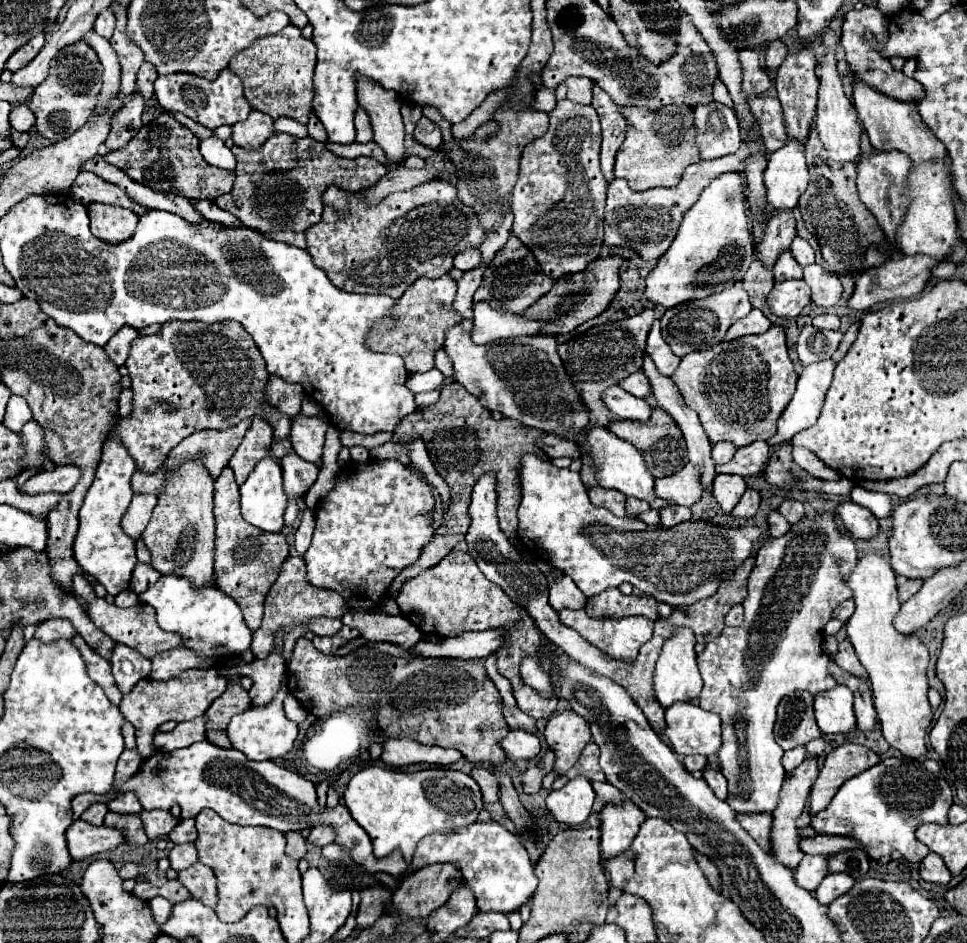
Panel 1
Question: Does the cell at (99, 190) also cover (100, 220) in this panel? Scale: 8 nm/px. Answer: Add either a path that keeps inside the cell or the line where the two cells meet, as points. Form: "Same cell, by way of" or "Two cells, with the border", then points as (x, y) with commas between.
Two cells, with the border (87, 206), (89, 205), (89, 203), (92, 202), (101, 202), (102, 204), (116, 205), (122, 208), (127, 208), (138, 214)

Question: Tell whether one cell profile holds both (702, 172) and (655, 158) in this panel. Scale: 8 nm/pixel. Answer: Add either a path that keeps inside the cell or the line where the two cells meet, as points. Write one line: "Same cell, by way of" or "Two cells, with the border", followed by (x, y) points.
Two cells, with the border (614, 178), (625, 179), (633, 191), (671, 188), (679, 184), (685, 169), (689, 165), (697, 164), (702, 160)

